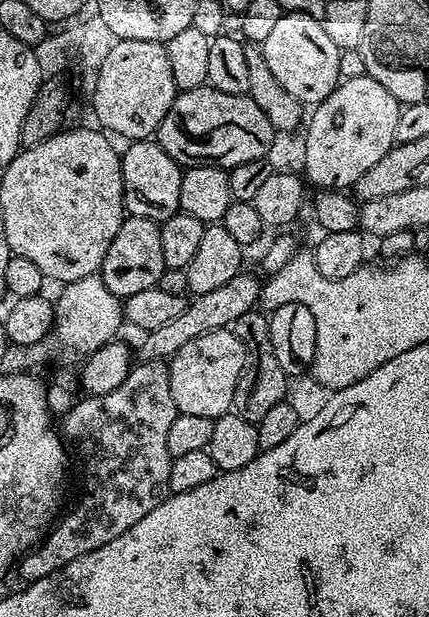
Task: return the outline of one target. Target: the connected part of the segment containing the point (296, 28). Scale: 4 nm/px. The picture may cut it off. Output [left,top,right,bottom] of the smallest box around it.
[262,12,342,106]

